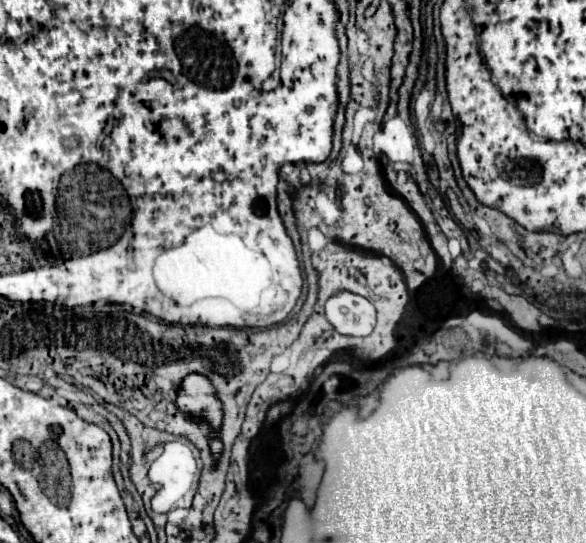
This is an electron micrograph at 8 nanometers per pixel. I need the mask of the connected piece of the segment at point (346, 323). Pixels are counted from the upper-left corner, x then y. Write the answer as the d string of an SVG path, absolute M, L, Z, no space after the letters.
M340 290L326 300L326 318L340 334L368 336L376 324L376 310L368 298Z

